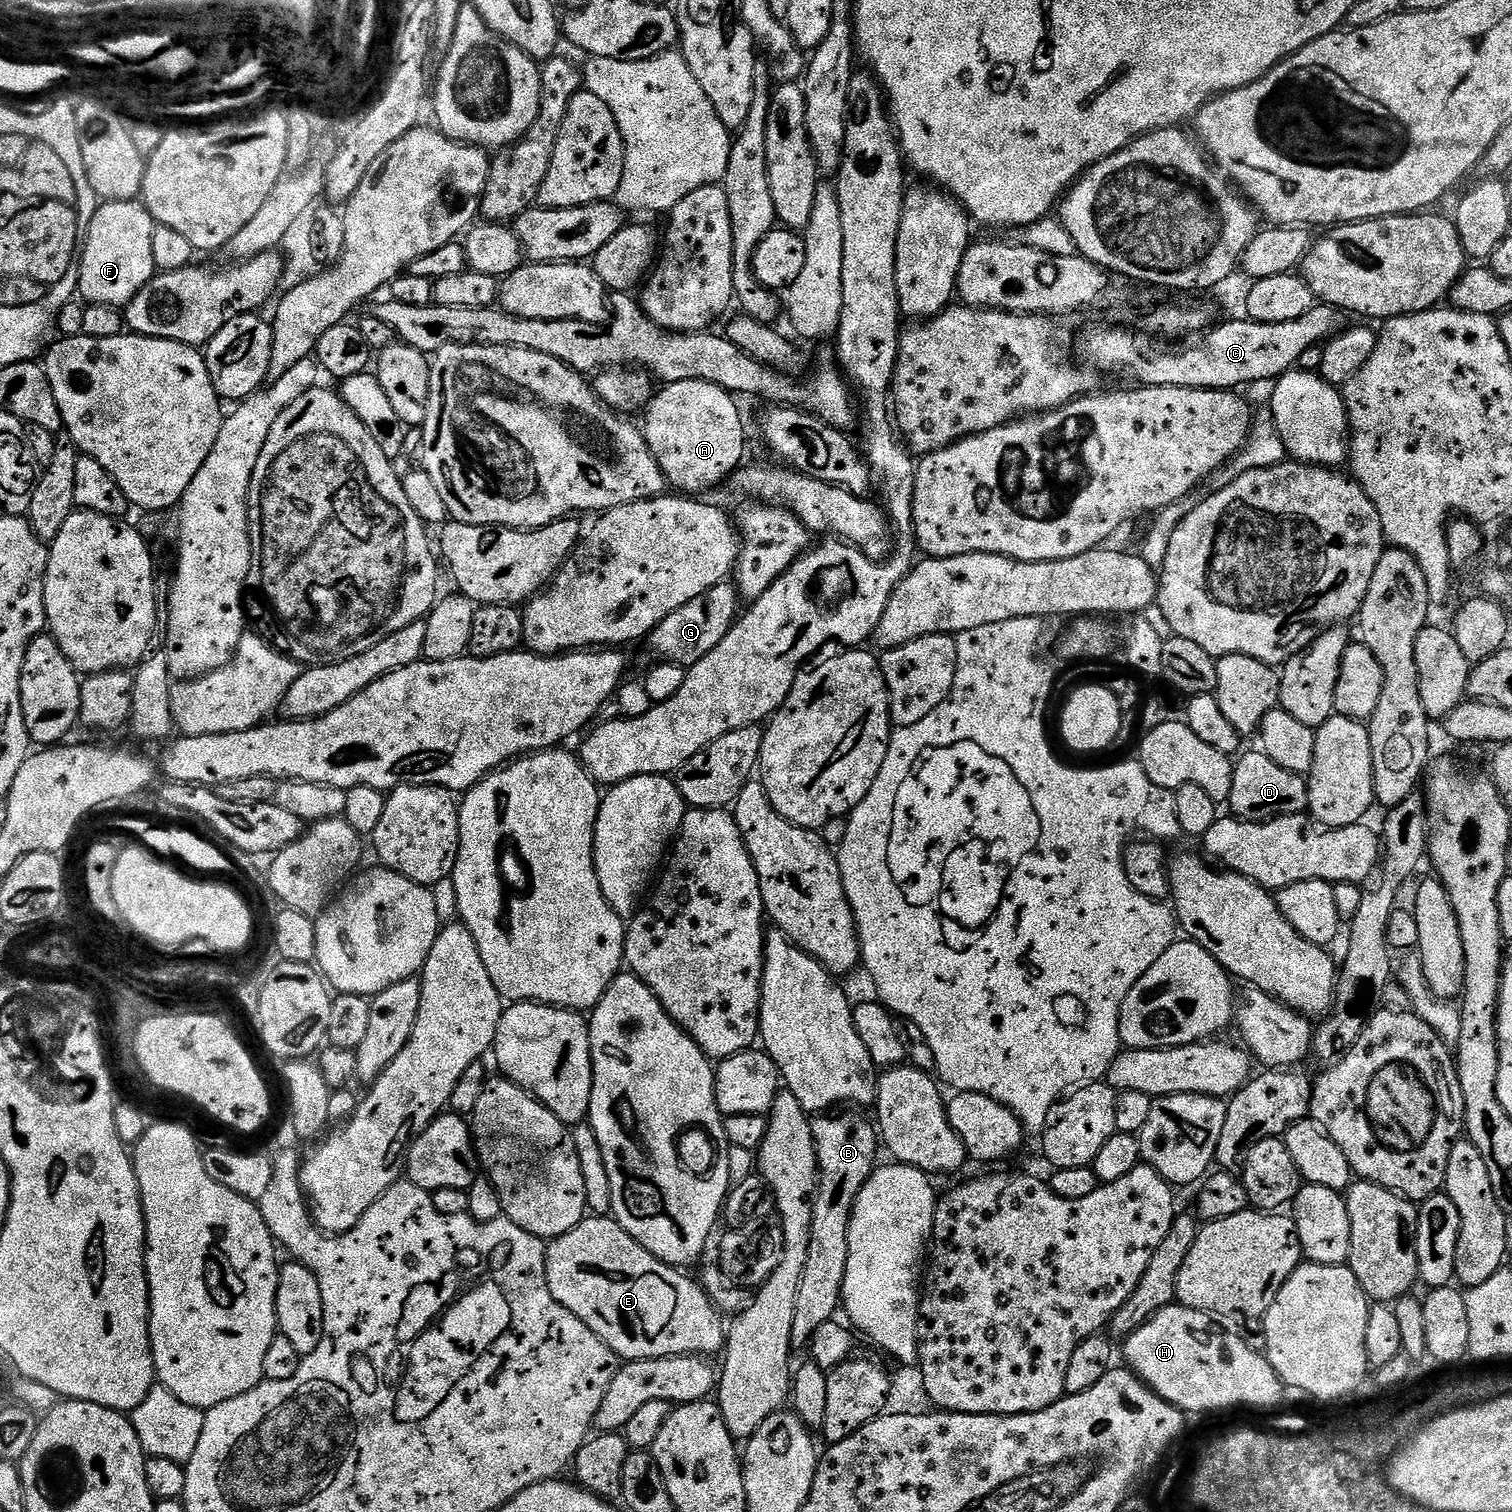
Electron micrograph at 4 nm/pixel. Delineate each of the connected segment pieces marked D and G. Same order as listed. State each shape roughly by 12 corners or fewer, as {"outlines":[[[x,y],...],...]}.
{"outlines":[[[1263,750],[1235,761],[1231,815],[1301,815],[1307,779]],[[725,582],[662,618],[646,644],[687,670],[726,638],[742,597]]]}

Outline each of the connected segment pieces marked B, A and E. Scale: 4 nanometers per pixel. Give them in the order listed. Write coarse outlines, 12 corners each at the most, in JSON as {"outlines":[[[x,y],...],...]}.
{"outlines":[[[858,1114],[812,1123],[820,1171],[791,1327],[796,1350],[841,1307],[853,1204],[878,1162]],[[664,384],[642,431],[669,485],[700,494],[745,463],[737,397]],[[615,1218],[544,1252],[550,1294],[621,1361],[712,1358],[708,1293]]]}

